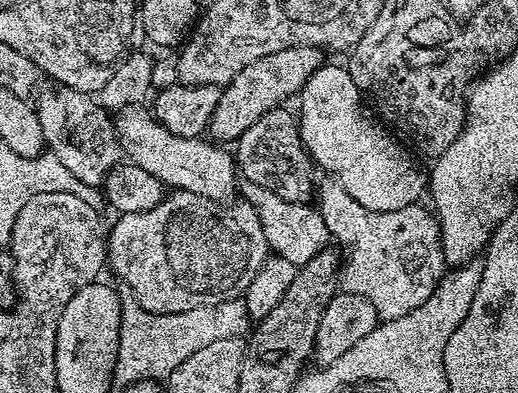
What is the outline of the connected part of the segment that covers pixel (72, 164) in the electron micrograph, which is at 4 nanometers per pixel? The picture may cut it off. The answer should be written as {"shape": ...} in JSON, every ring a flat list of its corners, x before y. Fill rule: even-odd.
{"shape":[[53,84,35,106,38,123,42,123,45,146,74,175,86,185,103,186,106,175,121,164,120,138,116,135,113,114,107,113,91,93,74,91,65,85]]}

